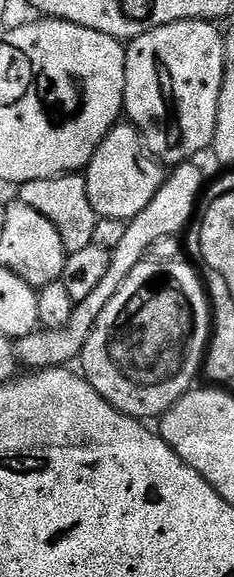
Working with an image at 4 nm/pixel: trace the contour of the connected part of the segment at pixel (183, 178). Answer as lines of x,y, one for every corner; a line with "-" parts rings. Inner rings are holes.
197,163
178,165
166,176
165,184
157,192
155,199
151,199
151,203
147,203
147,207
143,207
143,211
139,211
139,215
135,215
133,220
128,222
127,232
123,235
119,247
110,252
107,275
103,275
99,287
95,287
95,291
91,291
87,299
74,304
71,319
58,329
38,327
32,333
16,338
17,360
24,368
26,365
26,370
60,369
80,358
87,339
91,339
95,323
99,323
99,315
103,315
103,307
107,307
107,303
111,303
111,299
119,295
119,287
127,283
127,275
131,275
131,271
135,271
135,267
139,267
139,263
150,256
153,245
169,237
176,238
181,235
185,224
194,220
203,196
203,186
206,184
204,181
205,177

